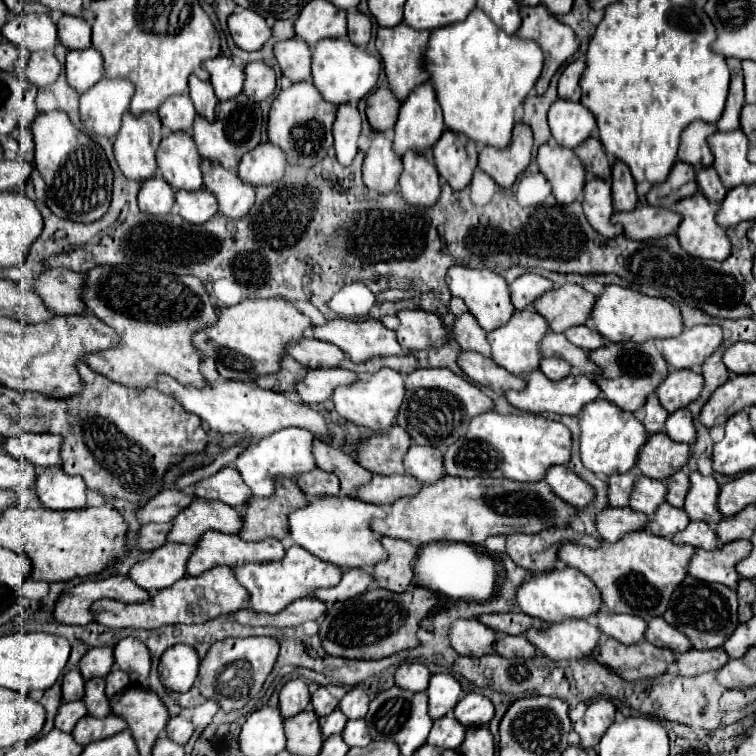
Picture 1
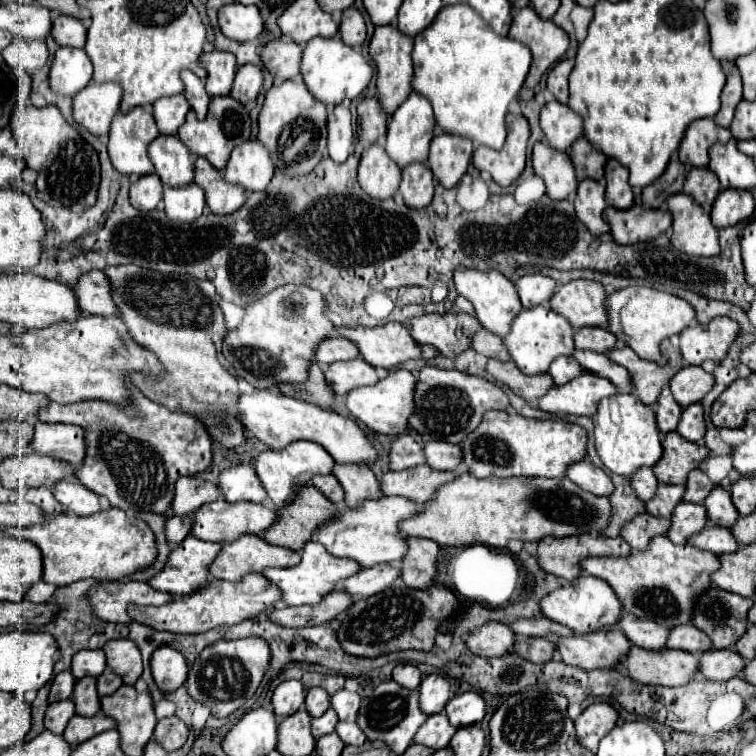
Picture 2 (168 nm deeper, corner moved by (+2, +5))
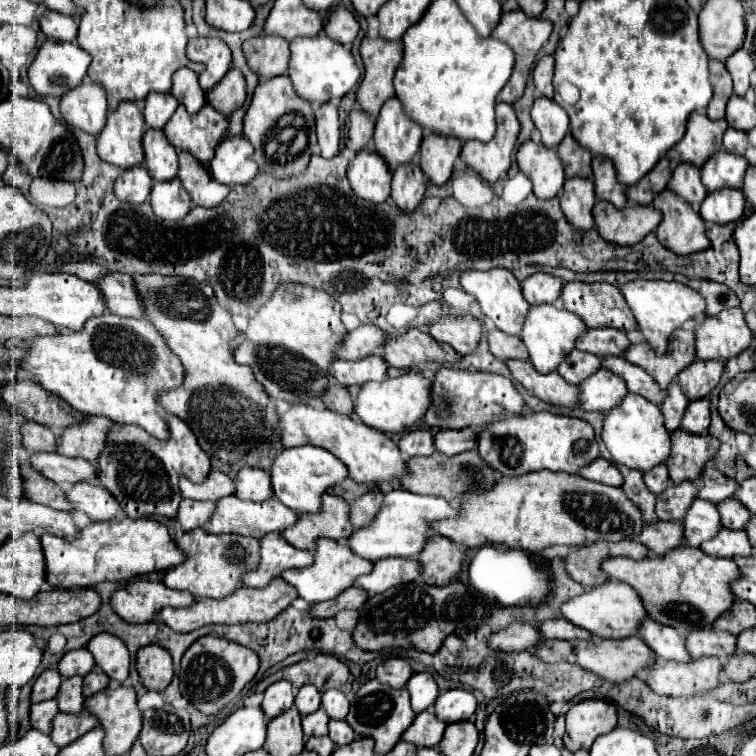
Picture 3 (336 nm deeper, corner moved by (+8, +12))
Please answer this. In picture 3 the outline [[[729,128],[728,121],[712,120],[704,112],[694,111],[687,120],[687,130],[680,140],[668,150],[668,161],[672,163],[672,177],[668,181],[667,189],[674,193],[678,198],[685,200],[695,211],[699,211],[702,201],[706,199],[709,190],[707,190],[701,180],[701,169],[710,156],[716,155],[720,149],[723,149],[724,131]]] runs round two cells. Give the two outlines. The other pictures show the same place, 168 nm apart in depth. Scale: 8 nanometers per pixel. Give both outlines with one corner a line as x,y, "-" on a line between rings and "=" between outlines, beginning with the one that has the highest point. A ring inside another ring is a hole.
692,112
682,140
668,150
668,161
672,166
687,163
702,169
710,156
723,149
723,135
728,128
726,119
712,120
704,112
=
679,163
673,166
672,177
667,189
678,198
685,200
695,211
699,211
702,201
706,199
707,190
701,180
701,169
695,164

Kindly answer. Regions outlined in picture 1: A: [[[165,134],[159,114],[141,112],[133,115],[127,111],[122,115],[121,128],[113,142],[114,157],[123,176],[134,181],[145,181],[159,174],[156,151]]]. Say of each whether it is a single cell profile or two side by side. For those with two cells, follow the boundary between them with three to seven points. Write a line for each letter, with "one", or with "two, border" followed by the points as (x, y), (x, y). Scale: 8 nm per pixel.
A: one

